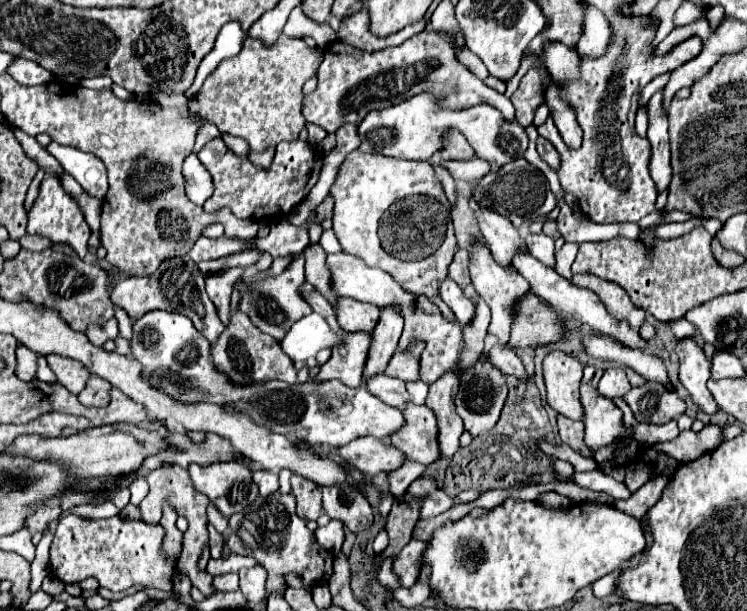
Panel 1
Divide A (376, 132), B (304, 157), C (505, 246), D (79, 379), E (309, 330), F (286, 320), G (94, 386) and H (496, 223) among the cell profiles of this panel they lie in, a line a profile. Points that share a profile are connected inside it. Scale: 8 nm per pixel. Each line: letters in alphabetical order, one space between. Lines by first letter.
A
B
C H
D
E
F
G

